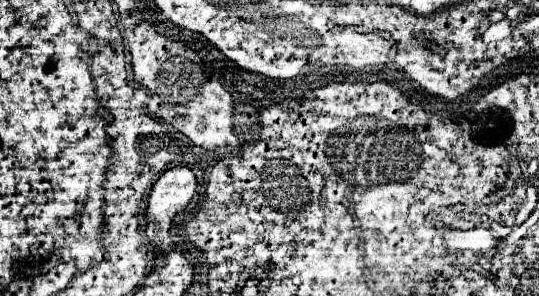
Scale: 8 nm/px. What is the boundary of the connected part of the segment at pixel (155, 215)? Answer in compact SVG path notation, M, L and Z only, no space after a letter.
M189 167L167 169L153 183L145 211L147 221L161 221L163 215L167 215L167 221L173 221L173 217L181 213L187 205L188 210L198 211L202 204L201 199L196 197L191 201L195 195L195 187L195 175Z

